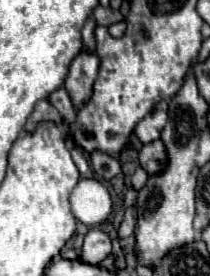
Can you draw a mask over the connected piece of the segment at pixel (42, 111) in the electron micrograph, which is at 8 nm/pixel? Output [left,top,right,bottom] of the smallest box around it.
[26,100,62,132]

